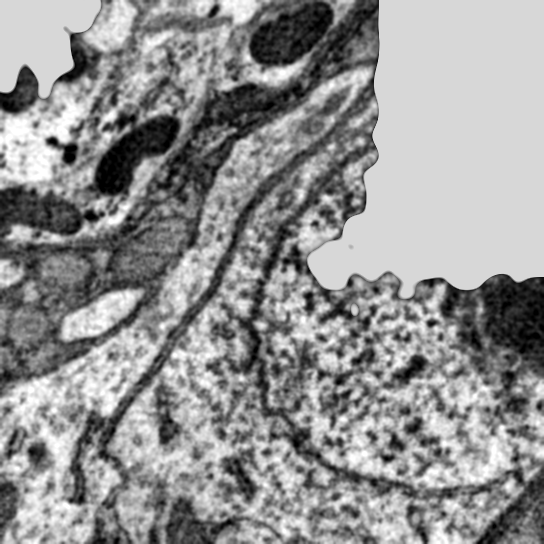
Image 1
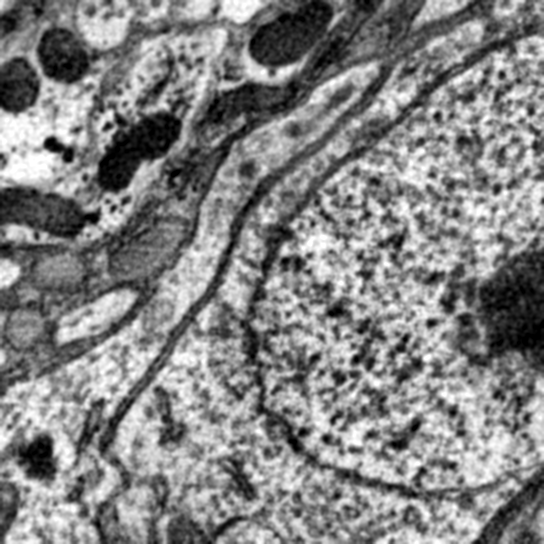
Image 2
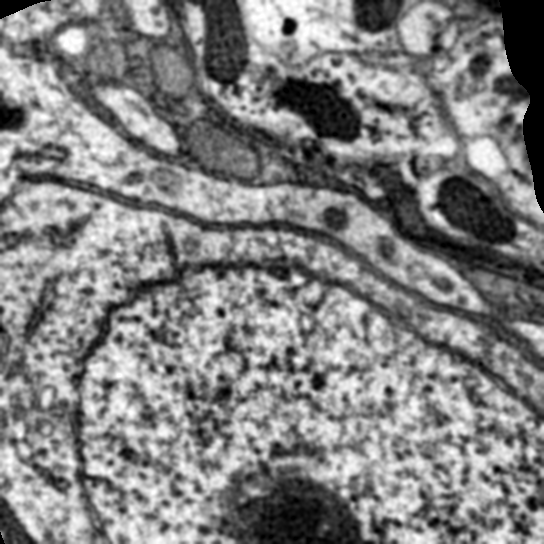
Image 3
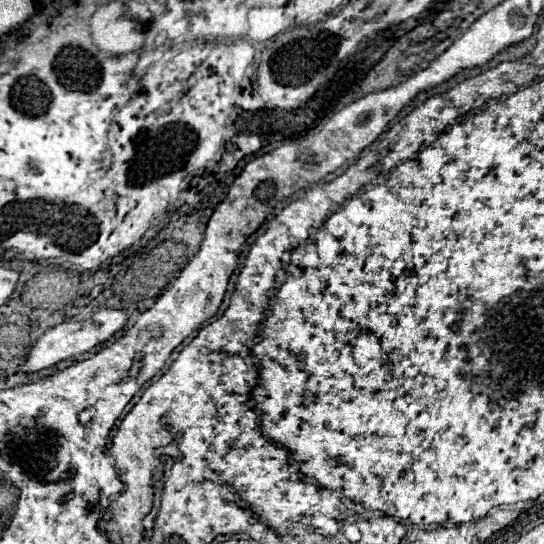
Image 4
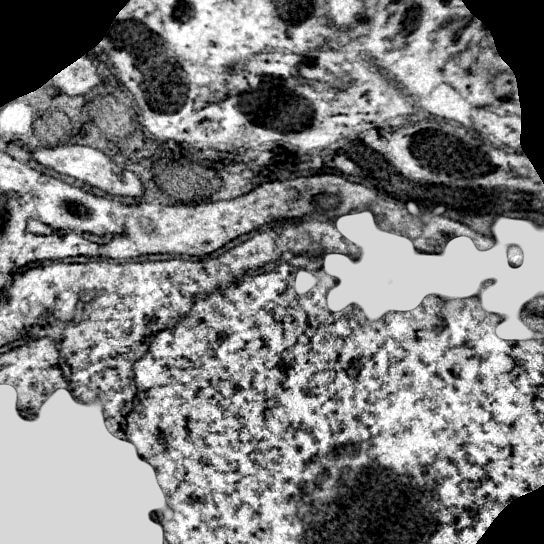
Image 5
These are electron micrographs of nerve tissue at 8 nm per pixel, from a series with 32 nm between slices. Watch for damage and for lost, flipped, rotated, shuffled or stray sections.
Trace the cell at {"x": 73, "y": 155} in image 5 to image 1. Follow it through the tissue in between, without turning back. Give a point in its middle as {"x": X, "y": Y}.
{"x": 90, "y": 321}

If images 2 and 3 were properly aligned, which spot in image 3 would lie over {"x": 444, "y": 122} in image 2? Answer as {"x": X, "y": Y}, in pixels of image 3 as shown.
{"x": 444, "y": 387}

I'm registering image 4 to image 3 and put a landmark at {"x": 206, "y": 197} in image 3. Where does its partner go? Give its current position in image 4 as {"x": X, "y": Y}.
{"x": 190, "y": 302}

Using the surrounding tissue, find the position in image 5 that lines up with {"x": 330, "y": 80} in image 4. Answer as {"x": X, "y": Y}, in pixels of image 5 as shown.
{"x": 451, "y": 189}

